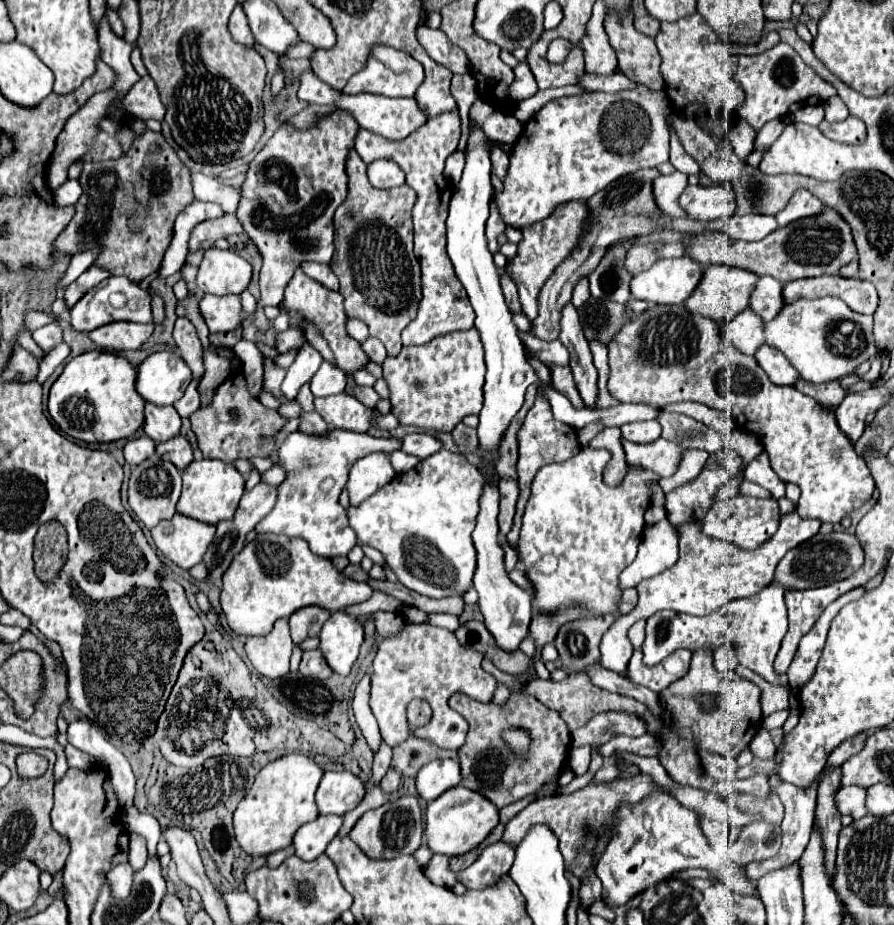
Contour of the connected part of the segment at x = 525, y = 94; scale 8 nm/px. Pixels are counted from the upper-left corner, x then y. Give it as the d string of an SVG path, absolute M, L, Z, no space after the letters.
M519 63L513 69L513 73L515 73L515 79L513 79L513 85L509 87L509 101L519 103L537 93L537 83L533 81L533 73L529 73L529 67L525 63Z

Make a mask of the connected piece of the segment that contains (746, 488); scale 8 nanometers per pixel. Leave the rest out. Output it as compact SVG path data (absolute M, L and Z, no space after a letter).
M743 481L741 483L739 493L743 493L743 495L755 495L755 497L771 497L771 493L767 489L761 489L759 485L753 485L749 481Z

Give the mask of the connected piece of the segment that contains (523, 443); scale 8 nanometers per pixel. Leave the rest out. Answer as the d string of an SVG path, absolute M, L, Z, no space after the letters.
M541 395L537 397L535 405L531 407L531 411L527 413L525 417L525 423L519 431L519 461L517 461L517 475L519 475L519 487L521 487L521 493L519 493L519 501L517 501L517 513L515 513L515 521L513 521L513 527L511 531L507 533L507 543L517 549L517 541L519 541L519 531L521 531L521 517L525 513L525 505L527 505L527 499L531 495L531 483L533 483L533 477L535 473L543 467L543 465L549 465L549 463L557 463L557 461L567 461L569 457L577 455L581 451L581 445L579 445L579 439L577 439L577 429L573 429L571 425L565 425L561 421L557 421L551 413L551 405L549 401L545 401Z

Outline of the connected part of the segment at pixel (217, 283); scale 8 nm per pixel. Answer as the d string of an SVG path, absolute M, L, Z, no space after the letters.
M209 249L199 265L197 287L211 295L241 295L251 281L251 265L235 251Z

